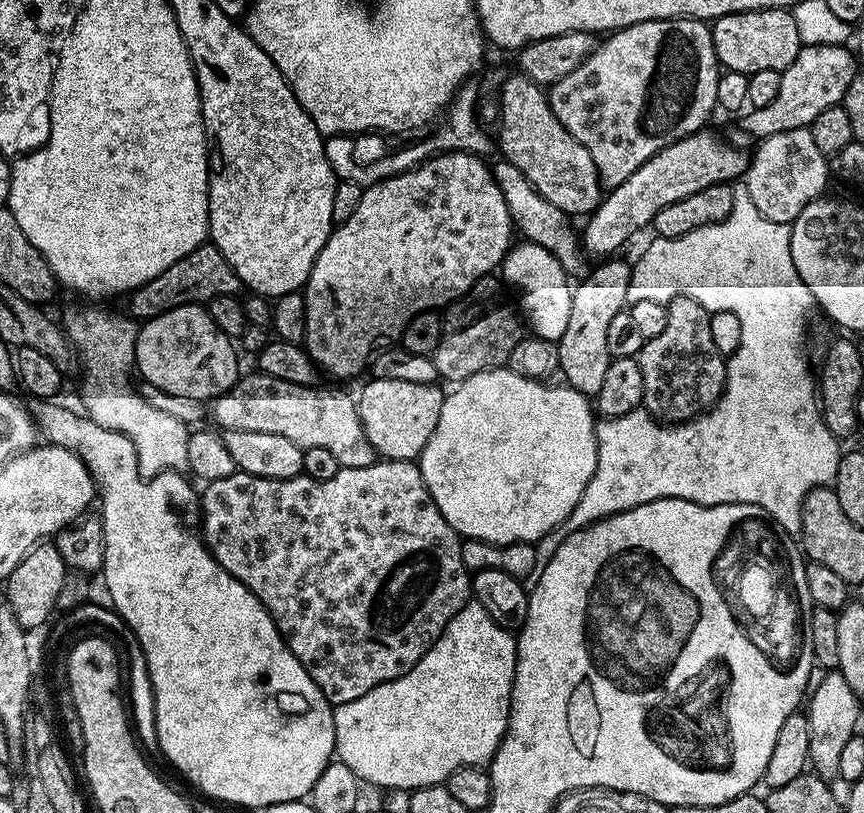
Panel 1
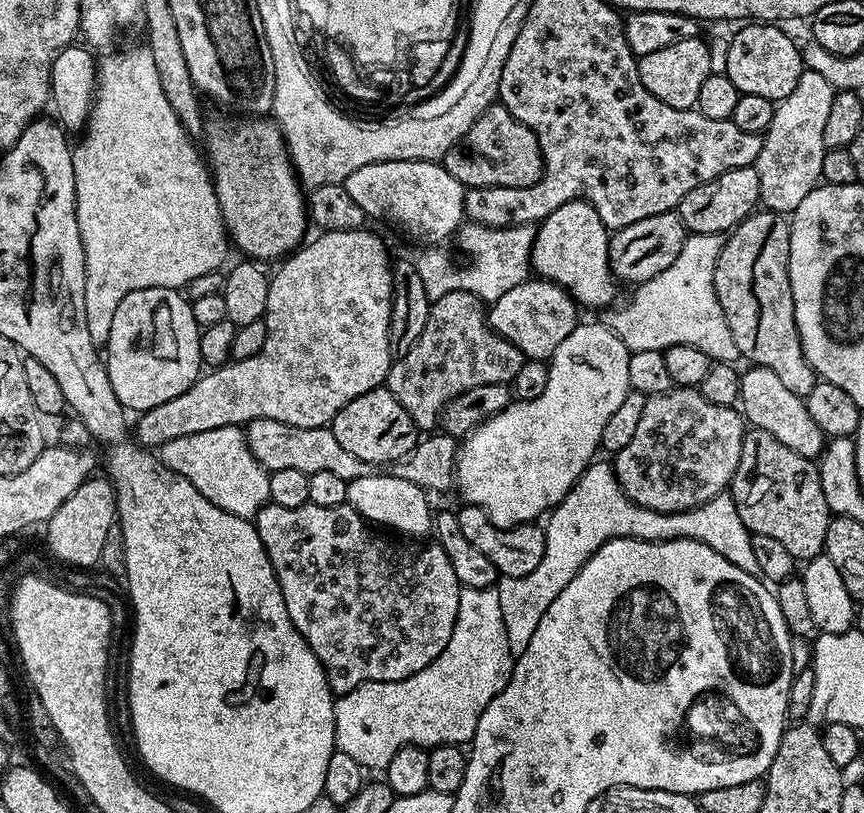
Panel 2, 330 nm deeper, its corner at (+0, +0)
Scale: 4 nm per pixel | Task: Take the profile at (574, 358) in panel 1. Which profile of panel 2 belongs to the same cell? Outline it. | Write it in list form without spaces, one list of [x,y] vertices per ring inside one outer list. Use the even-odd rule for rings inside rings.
[[[675,211],[654,214],[650,218],[642,218],[642,222],[634,222],[625,228],[617,228],[611,233],[608,242],[608,265],[617,281],[639,286],[650,278],[662,274],[674,258],[678,258],[678,250],[682,250],[686,229]]]

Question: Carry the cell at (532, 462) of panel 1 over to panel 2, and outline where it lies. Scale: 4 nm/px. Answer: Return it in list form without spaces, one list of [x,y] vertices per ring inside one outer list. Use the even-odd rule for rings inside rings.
[[[603,322],[577,323],[566,342],[562,342],[562,346],[558,346],[550,357],[546,390],[542,390],[542,394],[533,400],[513,399],[501,412],[479,424],[459,441],[455,491],[460,491],[465,505],[481,508],[490,522],[499,528],[513,528],[539,521],[540,515],[543,517],[551,513],[562,498],[566,498],[578,477],[593,463],[595,456],[592,455],[600,448],[602,430],[610,414],[622,406],[622,398],[626,398],[629,391],[630,353],[626,345]]]

